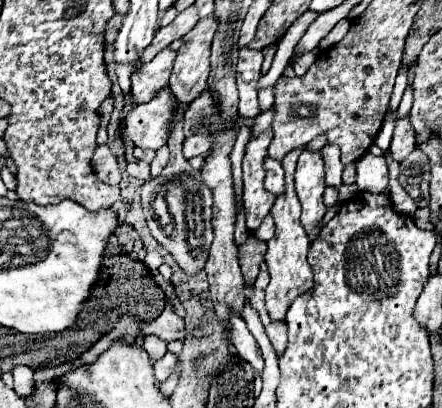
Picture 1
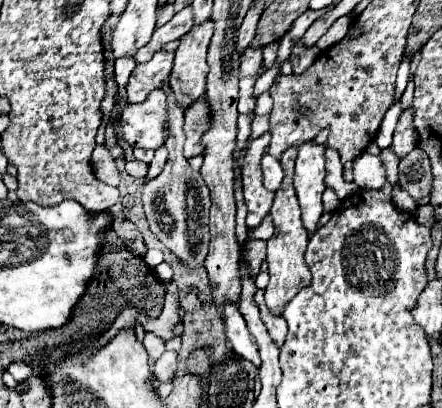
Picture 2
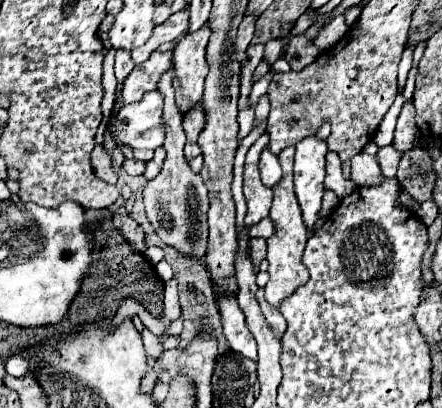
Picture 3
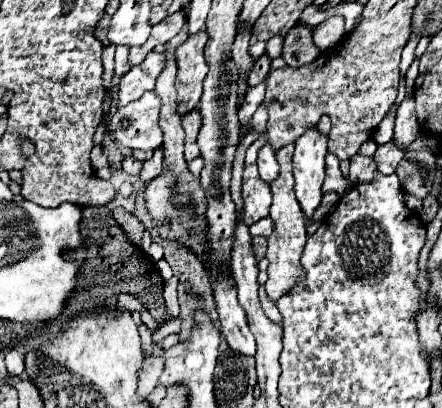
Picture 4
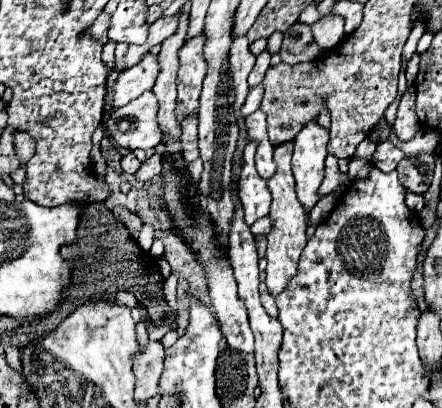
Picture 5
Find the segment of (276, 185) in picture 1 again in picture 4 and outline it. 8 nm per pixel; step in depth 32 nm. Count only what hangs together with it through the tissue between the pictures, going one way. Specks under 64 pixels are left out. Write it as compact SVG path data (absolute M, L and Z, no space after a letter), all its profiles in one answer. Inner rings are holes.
M268 142L258 152L258 170L260 170L260 178L264 182L270 182L270 180L274 180L278 176L278 162L276 162L272 146Z

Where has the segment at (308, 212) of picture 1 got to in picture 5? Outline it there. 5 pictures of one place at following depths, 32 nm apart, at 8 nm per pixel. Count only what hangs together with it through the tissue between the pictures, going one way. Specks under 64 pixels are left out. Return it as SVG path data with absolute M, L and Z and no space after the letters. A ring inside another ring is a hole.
M316 120L304 124L304 128L294 138L292 172L296 178L298 200L304 204L306 212L318 202L316 190L324 178L324 158L326 158L328 130Z

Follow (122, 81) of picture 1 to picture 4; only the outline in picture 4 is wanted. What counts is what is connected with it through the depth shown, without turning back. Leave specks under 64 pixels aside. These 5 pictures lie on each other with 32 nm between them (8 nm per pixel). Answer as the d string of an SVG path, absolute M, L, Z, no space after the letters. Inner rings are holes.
M119 45L115 51L114 72L118 77L122 77L132 66L128 64L128 47Z

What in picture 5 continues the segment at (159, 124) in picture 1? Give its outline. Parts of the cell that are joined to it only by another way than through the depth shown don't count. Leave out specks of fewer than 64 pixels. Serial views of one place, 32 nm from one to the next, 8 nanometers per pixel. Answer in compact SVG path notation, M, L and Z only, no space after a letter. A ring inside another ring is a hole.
M144 92L136 100L110 112L104 122L106 134L120 148L148 150L160 144L162 136L156 122L158 100L152 92Z

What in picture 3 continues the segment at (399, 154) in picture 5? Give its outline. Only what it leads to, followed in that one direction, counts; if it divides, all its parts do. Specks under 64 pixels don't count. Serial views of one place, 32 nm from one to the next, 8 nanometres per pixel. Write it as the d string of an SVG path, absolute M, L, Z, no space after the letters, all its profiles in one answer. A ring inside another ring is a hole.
M388 144L388 146L382 146L378 150L376 158L378 158L378 164L380 164L382 176L386 176L386 178L396 176L396 168L398 168L398 162L402 158L402 152L396 152L396 148L392 148L392 144Z

